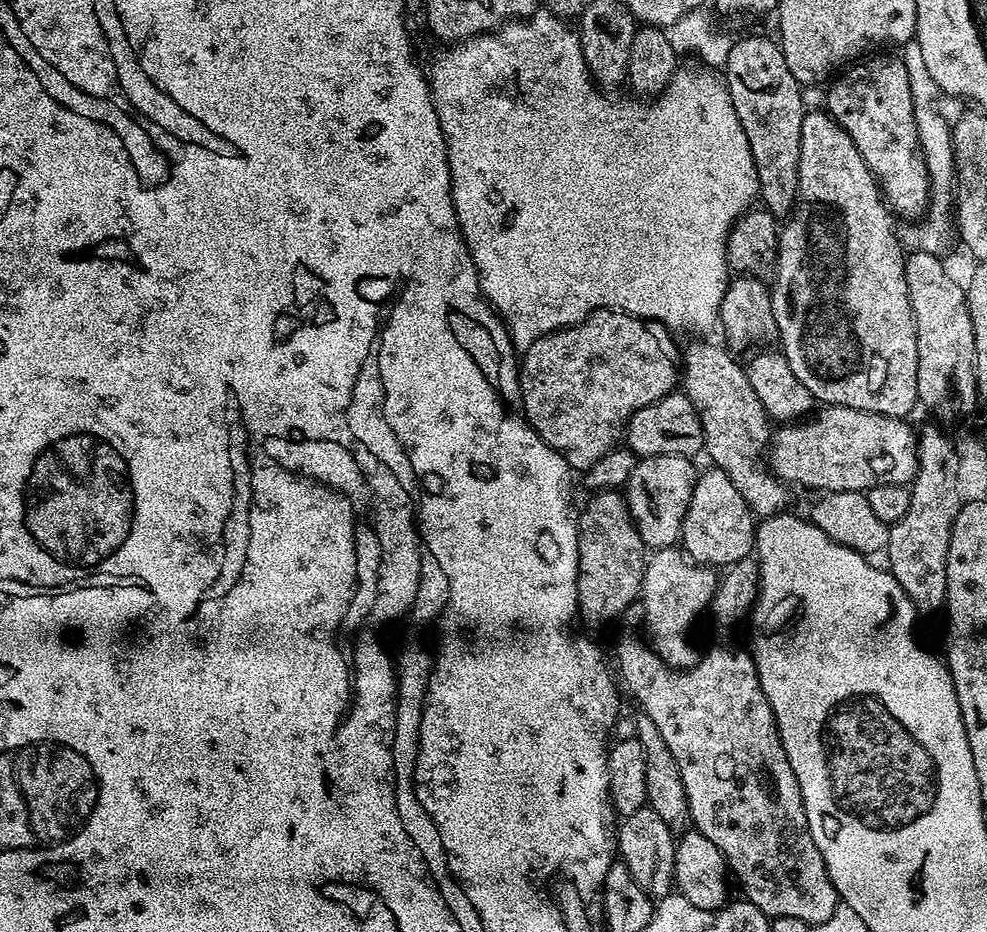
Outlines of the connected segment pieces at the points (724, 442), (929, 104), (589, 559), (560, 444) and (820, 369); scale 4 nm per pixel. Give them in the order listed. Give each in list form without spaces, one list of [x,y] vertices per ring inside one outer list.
[[[692,344],[685,350],[684,360],[682,356],[682,391],[700,414],[704,452],[712,459],[709,461],[722,469],[730,478],[730,482],[734,482],[734,486],[738,486],[738,494],[746,498],[750,510],[757,517],[777,515],[785,511],[787,504],[784,503],[788,500],[789,489],[762,463],[762,457],[770,444],[769,417],[762,402],[758,402],[758,394],[754,394],[754,386],[750,386],[745,365],[739,364],[736,361],[739,359],[727,347],[717,344]]]
[[[914,42],[903,45],[902,59],[906,66],[906,74],[910,74],[910,94],[914,102],[914,122],[916,133],[920,139],[920,150],[924,165],[928,168],[930,185],[930,203],[926,209],[928,221],[925,224],[912,222],[908,229],[903,229],[902,240],[909,249],[917,252],[933,252],[944,254],[948,243],[954,240],[954,196],[953,188],[956,178],[956,159],[952,156],[952,124],[940,113],[942,93],[938,82],[930,75],[926,62],[922,58],[922,46]]]
[[[605,490],[589,495],[589,500],[585,502],[584,509],[579,509],[576,533],[578,534],[578,572],[576,578],[576,607],[579,619],[584,619],[588,624],[604,624],[607,620],[616,620],[632,604],[632,599],[640,596],[640,584],[644,581],[644,565],[646,563],[646,549],[642,538],[636,529],[636,523],[632,520],[632,515],[628,509],[628,501],[619,491]]]
[[[600,308],[597,312],[592,312],[577,324],[571,324],[568,328],[559,328],[556,332],[546,334],[538,338],[522,353],[522,363],[520,370],[520,402],[524,417],[528,420],[528,425],[533,428],[550,447],[558,452],[562,458],[566,458],[569,468],[573,470],[583,470],[594,466],[598,458],[602,458],[606,453],[621,443],[628,426],[628,417],[642,410],[642,406],[650,406],[658,402],[663,396],[669,396],[678,384],[678,360],[671,356],[666,349],[660,345],[660,340],[651,332],[649,325],[638,316],[630,316],[627,312],[618,312],[611,308]]]
[[[826,110],[820,112],[805,111],[802,118],[802,146],[798,154],[798,194],[796,195],[796,207],[788,213],[783,221],[782,227],[778,232],[776,242],[776,267],[774,269],[774,277],[776,281],[771,281],[770,291],[772,293],[772,309],[774,310],[774,322],[776,323],[776,335],[778,337],[779,351],[784,353],[786,362],[790,362],[790,370],[794,370],[794,378],[798,378],[798,382],[802,382],[802,386],[806,386],[806,390],[810,390],[813,401],[819,402],[824,406],[833,404],[841,404],[844,408],[853,408],[854,410],[866,410],[874,414],[882,414],[883,416],[907,417],[908,411],[912,407],[917,407],[916,391],[918,390],[918,342],[916,341],[916,323],[912,320],[912,303],[908,301],[908,287],[906,286],[906,274],[904,273],[904,261],[906,259],[906,248],[902,243],[901,237],[898,235],[898,228],[892,222],[893,213],[890,211],[883,192],[880,190],[879,183],[875,174],[866,166],[866,162],[862,158],[862,154],[858,154],[858,146],[854,146],[854,142],[850,138],[850,134],[846,134],[846,130],[842,130],[842,126],[838,126],[836,119]]]

